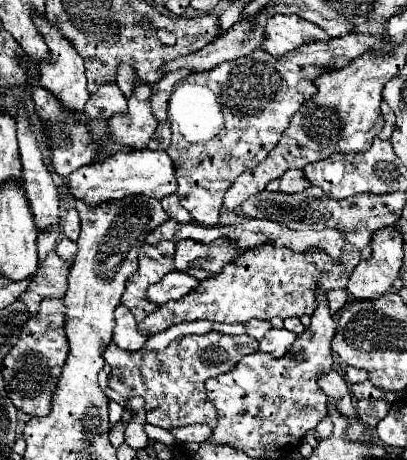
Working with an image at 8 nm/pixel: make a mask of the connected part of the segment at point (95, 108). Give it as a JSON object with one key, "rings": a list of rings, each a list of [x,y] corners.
{"rings":[[[105,84],[85,104],[85,116],[91,120],[111,120],[115,114],[127,112],[127,98],[117,84]]]}

